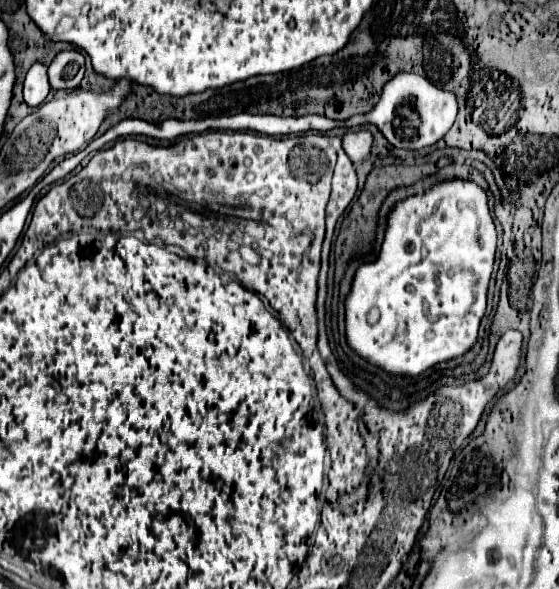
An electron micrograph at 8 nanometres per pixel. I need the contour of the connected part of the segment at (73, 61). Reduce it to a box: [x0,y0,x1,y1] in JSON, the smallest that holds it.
[48,50,86,90]

